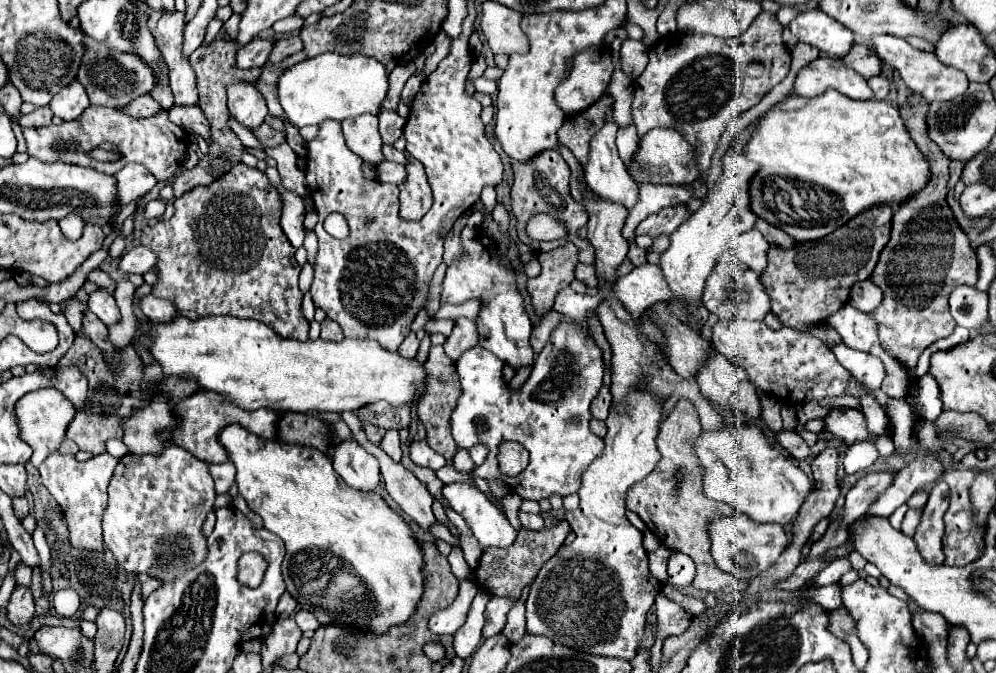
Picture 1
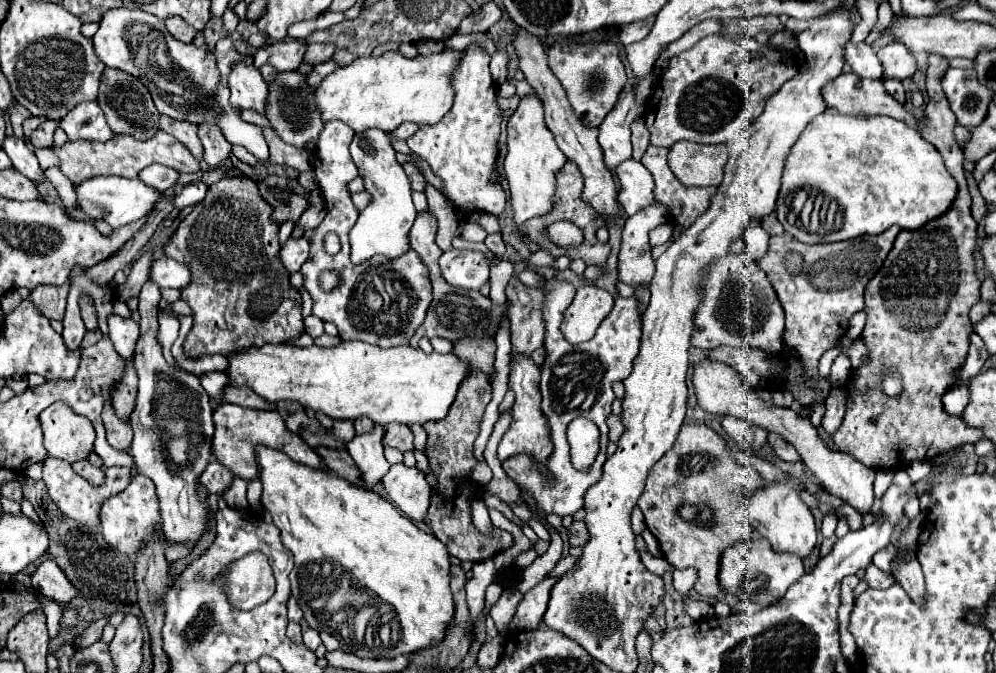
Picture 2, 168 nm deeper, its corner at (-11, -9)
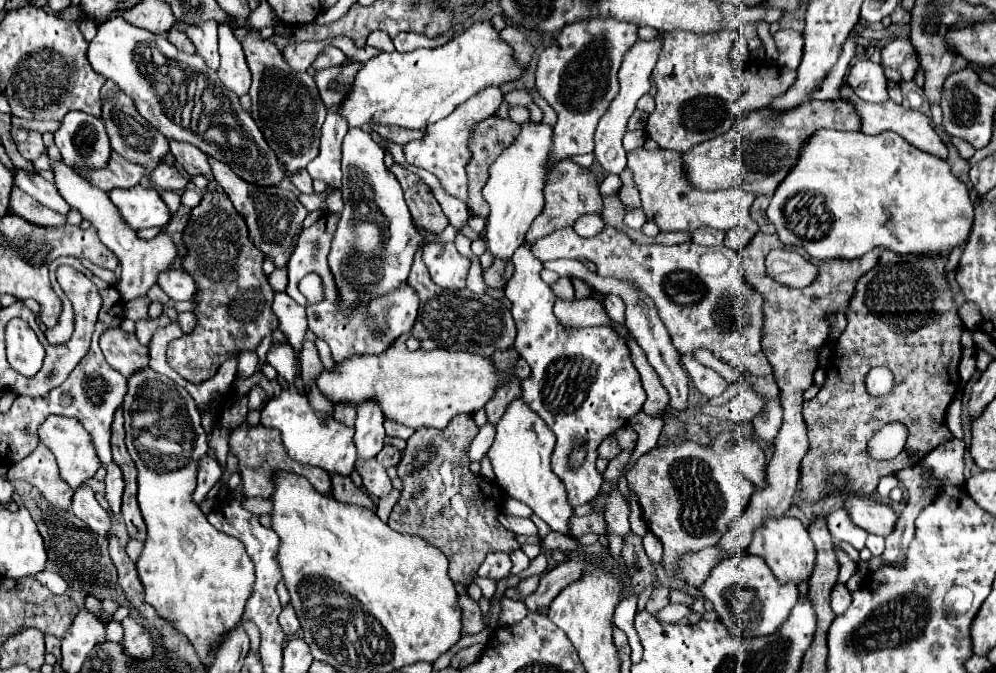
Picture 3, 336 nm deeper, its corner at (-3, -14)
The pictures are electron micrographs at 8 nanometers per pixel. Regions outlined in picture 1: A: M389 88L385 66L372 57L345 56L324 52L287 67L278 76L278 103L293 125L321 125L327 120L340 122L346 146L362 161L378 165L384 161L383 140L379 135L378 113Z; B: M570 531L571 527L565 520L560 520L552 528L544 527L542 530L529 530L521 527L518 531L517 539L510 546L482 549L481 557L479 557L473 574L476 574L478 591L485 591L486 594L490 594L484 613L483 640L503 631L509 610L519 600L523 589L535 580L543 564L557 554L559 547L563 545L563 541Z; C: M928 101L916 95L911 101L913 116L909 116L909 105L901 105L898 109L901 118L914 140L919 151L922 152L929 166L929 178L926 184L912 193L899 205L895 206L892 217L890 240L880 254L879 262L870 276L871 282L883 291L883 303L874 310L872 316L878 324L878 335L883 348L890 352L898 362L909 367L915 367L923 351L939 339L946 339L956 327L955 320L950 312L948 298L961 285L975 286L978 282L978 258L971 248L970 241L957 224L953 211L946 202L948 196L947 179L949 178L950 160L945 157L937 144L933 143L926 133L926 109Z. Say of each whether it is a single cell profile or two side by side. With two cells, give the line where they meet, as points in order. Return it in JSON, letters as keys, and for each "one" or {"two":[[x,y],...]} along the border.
{"A":{"two":[[376,115],[368,112],[360,113],[354,117],[345,118],[340,123]]},"B":{"two":[[490,597],[496,595],[516,600]]},"C":"one"}

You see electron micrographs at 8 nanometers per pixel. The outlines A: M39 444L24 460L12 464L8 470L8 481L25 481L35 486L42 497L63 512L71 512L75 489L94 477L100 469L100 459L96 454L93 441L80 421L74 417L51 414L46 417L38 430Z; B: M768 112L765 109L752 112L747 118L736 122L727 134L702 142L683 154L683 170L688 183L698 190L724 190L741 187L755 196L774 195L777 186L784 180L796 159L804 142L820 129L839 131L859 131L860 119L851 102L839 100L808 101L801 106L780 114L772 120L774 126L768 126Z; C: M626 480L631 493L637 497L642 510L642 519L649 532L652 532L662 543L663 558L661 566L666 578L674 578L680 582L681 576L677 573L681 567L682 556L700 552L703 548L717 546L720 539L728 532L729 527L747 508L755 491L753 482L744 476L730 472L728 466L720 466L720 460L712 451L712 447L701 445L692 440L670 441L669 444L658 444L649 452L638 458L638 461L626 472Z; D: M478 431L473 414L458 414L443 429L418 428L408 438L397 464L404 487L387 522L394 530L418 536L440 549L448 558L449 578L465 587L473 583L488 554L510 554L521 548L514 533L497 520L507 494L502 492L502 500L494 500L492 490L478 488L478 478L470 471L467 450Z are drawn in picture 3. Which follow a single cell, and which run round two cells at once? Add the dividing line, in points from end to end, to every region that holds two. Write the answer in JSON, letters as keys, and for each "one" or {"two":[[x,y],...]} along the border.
{"A":{"two":[[39,443],[51,453],[56,462],[59,475],[74,489]]},"B":"one","C":"one","D":"one"}

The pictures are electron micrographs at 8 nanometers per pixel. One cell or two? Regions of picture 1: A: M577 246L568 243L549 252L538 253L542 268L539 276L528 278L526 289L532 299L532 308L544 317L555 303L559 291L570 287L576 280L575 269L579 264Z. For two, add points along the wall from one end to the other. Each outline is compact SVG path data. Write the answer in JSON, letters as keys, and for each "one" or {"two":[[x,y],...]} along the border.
{"A":"one"}

